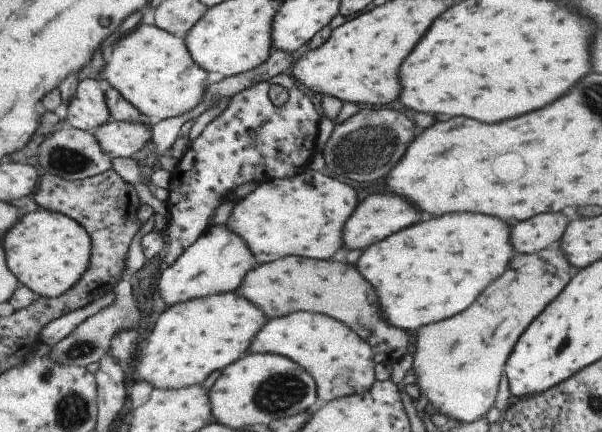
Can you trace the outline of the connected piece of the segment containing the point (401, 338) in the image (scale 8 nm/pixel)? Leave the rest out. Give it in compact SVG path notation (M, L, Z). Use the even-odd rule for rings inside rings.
M298 256L284 257L258 264L246 276L244 284L237 292L250 298L250 302L254 302L256 306L260 306L270 319L282 318L296 311L312 311L334 316L368 341L370 346L373 346L376 361L383 365L392 366L409 354L410 336L402 328L387 322L384 312L378 310L382 308L382 304L378 304L374 286L370 286L366 278L350 264Z

